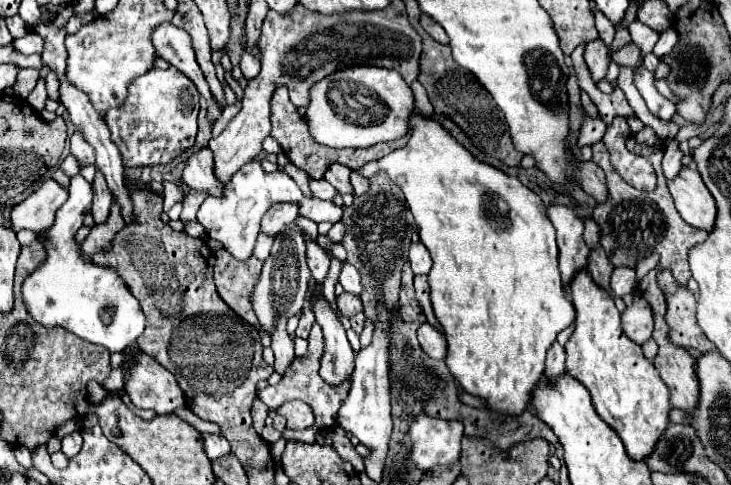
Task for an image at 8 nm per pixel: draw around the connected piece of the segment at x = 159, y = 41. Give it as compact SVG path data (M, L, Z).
M161 23L153 31L153 47L157 57L173 63L179 71L183 71L195 83L197 91L207 99L207 123L213 127L223 113L223 105L215 101L199 63L195 61L189 35L171 23Z

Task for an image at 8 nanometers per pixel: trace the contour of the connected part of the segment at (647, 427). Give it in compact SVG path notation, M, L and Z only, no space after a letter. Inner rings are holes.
M581 269L573 279L571 279L571 301L575 305L575 311L577 311L577 317L575 317L575 329L573 329L573 335L569 337L569 341L565 343L565 353L567 353L567 371L579 379L591 393L593 397L593 405L595 405L595 411L599 413L599 417L609 423L617 433L619 437L623 439L625 443L625 449L629 453L629 457L633 459L645 459L659 435L665 431L669 419L669 411L671 411L671 405L669 405L669 389L667 385L661 381L655 365L643 355L641 347L635 345L621 329L621 313L617 311L615 307L615 301L613 301L613 295L611 291L605 291L605 289L599 289L599 285L595 285L595 281L591 281L591 275Z

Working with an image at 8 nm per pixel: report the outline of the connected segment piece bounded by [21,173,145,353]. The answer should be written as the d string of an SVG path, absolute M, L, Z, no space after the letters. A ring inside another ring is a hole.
M77 173L73 177L73 193L57 211L51 229L37 233L37 241L43 245L47 255L43 263L25 279L21 293L27 313L41 327L63 327L65 331L75 333L85 341L103 345L109 349L109 353L117 353L131 347L143 333L145 315L139 307L139 301L135 301L133 293L127 289L127 285L123 285L123 279L111 267L87 261L81 253L81 245L75 241L75 235L83 225L83 213L91 207L91 199L91 183L87 183L83 175ZM103 311L113 311L111 323L107 325L101 319Z

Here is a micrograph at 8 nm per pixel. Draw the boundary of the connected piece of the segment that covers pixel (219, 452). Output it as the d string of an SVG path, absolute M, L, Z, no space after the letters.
M205 433L205 435L201 435L201 441L203 441L203 449L205 449L205 453L207 453L209 459L223 457L223 455L227 455L231 451L229 449L229 443L221 435Z

